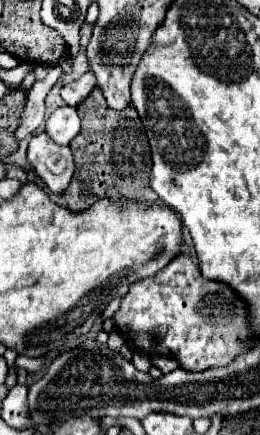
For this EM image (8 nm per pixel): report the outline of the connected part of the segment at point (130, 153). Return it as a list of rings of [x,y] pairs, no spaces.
[[[99,87],[91,91],[91,95],[79,103],[77,107],[81,119],[81,131],[71,141],[71,151],[75,157],[75,173],[61,195],[71,211],[87,209],[97,201],[97,197],[113,197],[113,199],[135,199],[155,203],[159,197],[149,185],[151,173],[151,151],[147,143],[147,135],[143,123],[133,105],[115,111],[105,103],[105,97]]]

